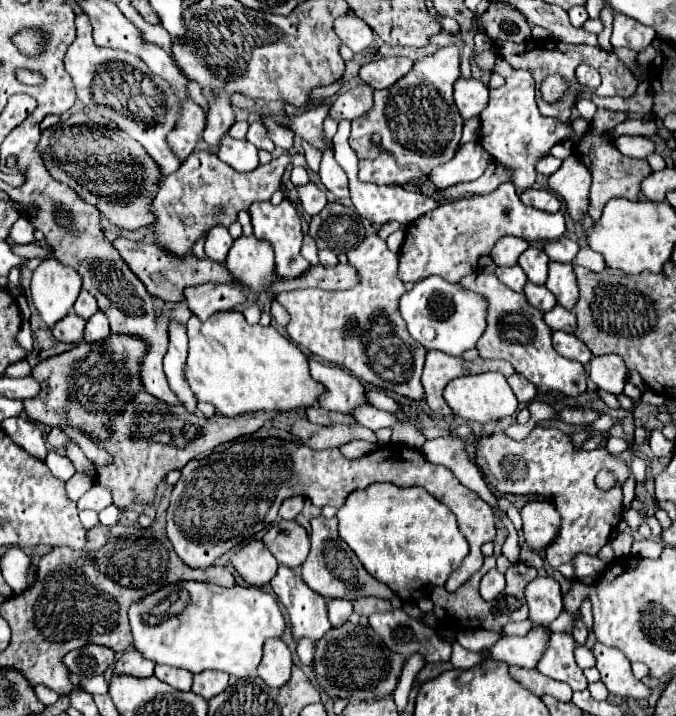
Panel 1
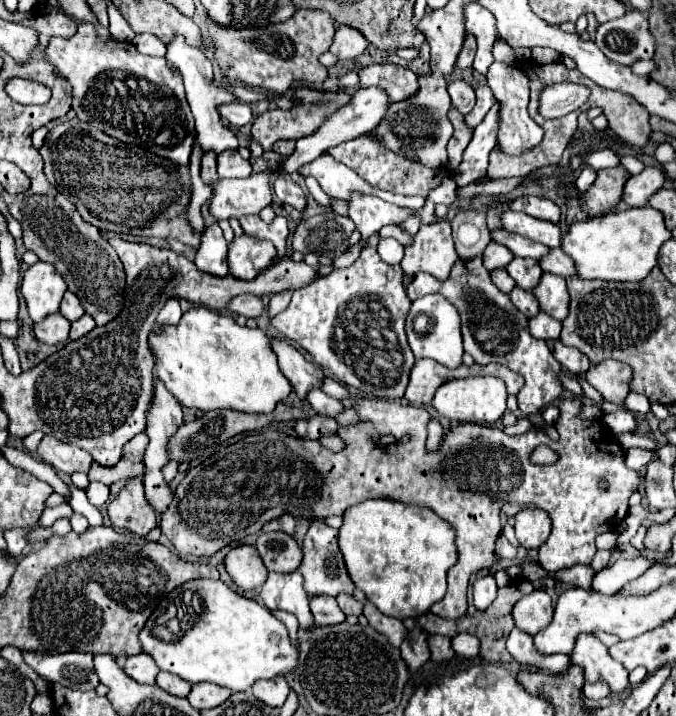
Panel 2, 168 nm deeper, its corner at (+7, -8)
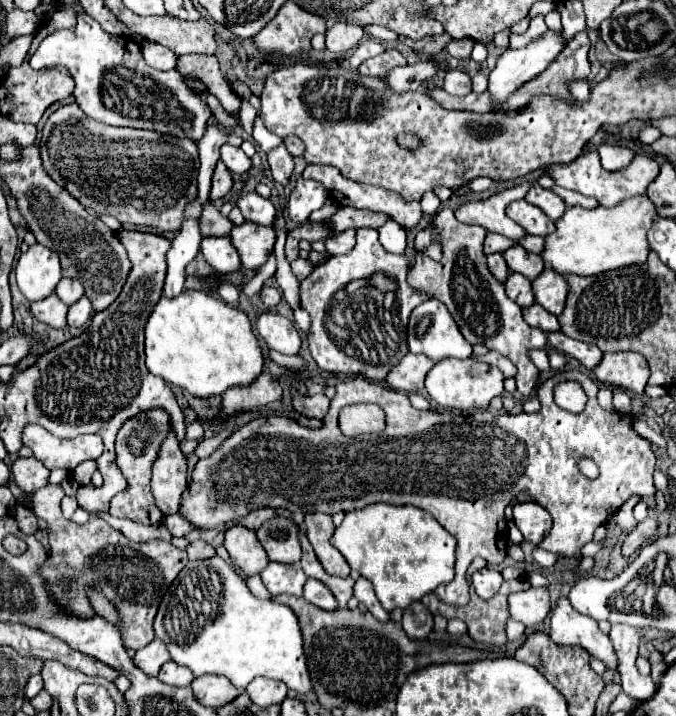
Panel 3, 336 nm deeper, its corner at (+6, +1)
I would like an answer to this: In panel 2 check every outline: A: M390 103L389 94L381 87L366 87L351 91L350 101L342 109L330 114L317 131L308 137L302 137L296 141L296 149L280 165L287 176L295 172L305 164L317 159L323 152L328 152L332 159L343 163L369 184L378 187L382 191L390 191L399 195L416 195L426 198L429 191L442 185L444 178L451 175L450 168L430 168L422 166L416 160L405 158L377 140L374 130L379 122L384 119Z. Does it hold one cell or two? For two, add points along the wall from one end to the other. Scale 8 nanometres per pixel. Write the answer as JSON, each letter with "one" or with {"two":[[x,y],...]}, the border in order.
{"A":{"two":[[373,132],[364,132],[355,138],[344,140],[327,151]]}}

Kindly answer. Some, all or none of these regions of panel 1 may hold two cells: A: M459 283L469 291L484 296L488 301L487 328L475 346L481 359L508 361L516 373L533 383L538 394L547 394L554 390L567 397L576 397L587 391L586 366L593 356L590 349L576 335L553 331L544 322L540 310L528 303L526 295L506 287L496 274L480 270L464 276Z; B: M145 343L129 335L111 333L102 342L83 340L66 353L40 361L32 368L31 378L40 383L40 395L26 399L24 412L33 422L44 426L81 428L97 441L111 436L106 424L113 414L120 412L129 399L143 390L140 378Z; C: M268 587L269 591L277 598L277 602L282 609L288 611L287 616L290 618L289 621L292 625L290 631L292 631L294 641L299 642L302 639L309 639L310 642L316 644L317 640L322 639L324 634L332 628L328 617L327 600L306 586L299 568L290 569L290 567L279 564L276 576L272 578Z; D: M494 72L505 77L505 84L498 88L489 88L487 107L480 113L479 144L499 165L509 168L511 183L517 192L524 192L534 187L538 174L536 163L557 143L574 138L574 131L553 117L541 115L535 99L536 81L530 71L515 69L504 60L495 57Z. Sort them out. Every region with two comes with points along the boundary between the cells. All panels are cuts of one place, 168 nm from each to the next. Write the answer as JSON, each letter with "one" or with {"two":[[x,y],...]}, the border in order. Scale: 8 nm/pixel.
{"A":{"two":[[553,331],[551,335],[553,348],[563,356],[580,362],[585,367]]},"B":"one","C":"one","D":"one"}

